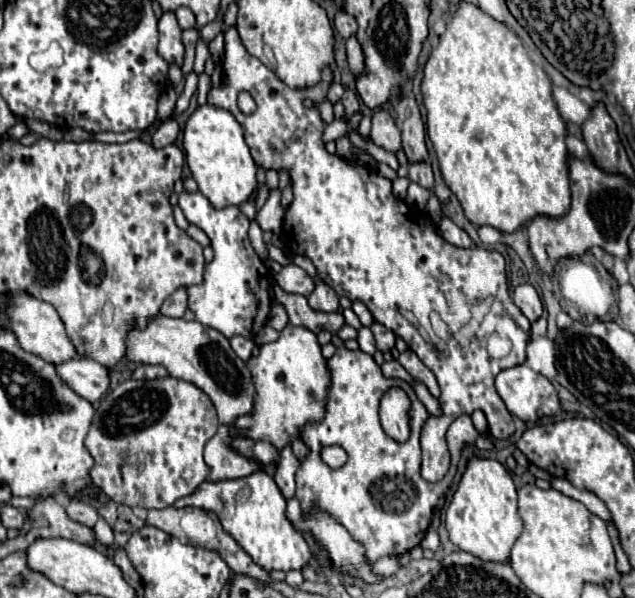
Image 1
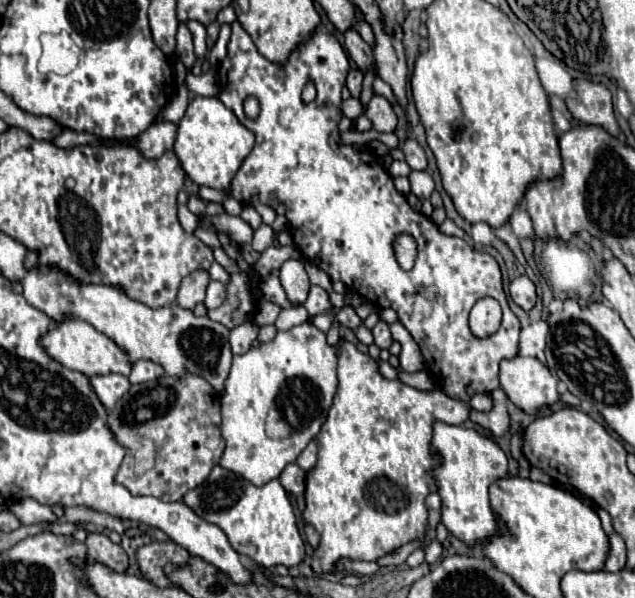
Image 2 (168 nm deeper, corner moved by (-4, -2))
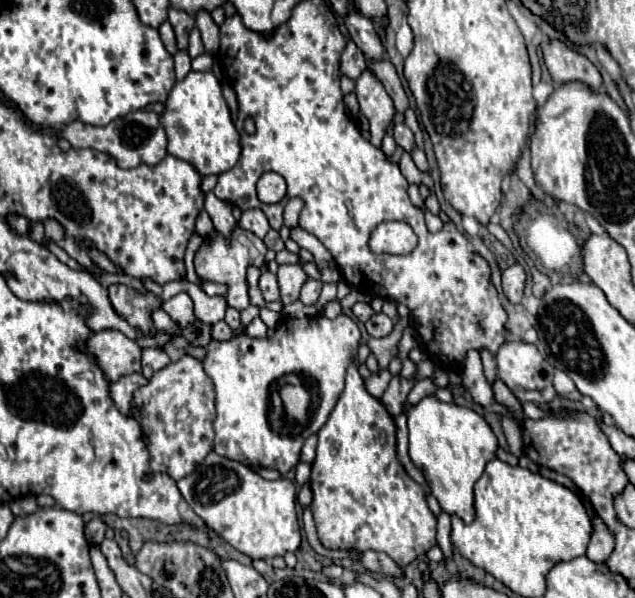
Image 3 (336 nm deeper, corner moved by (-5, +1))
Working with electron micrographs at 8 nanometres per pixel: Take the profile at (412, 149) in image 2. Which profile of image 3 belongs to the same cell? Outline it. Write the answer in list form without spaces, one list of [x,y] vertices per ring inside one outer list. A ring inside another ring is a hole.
[[[397,122],[393,124],[393,138],[395,142],[403,148],[403,150],[411,150],[415,146],[415,140],[413,140],[413,132],[409,130],[409,126],[405,122]]]

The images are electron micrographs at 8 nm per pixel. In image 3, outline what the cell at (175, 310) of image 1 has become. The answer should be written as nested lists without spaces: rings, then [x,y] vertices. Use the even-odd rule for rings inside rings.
[[[239,224],[233,228],[231,238],[227,240],[221,232],[211,230],[209,234],[203,236],[203,244],[199,246],[195,254],[195,270],[201,280],[211,280],[227,286],[227,300],[235,300],[237,310],[245,310],[249,306],[249,294],[247,294],[247,268],[265,266],[265,244],[261,238],[257,238],[253,232],[243,230]]]

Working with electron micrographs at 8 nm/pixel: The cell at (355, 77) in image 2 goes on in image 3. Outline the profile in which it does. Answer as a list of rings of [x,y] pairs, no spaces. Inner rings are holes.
[[[349,40],[341,54],[341,74],[355,80],[365,68],[367,68],[367,60],[365,60],[363,52],[355,46],[353,40]]]

